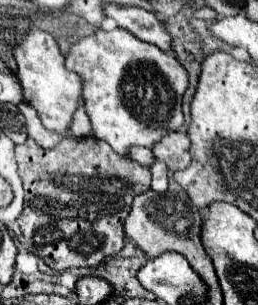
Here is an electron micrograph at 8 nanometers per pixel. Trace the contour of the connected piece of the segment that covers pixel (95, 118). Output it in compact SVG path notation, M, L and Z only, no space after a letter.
M123 28L115 30L97 30L91 36L79 38L65 60L65 66L71 72L77 72L83 76L85 88L85 110L93 128L93 136L105 140L115 154L121 158L127 158L129 148L133 146L145 146L153 148L163 136L165 130L179 130L183 126L183 94L187 90L187 70L177 62L173 54L167 54L159 50L155 44L147 44L139 38L135 38L131 32Z

